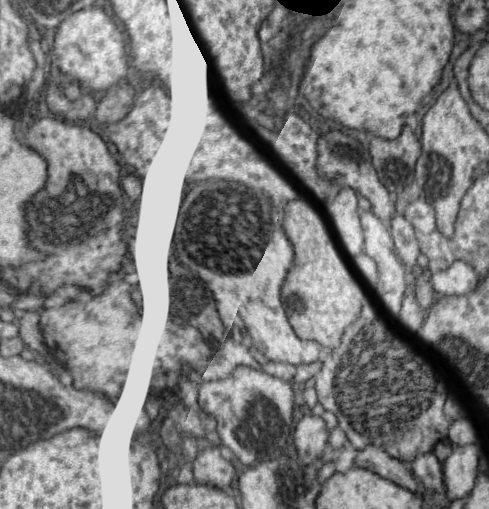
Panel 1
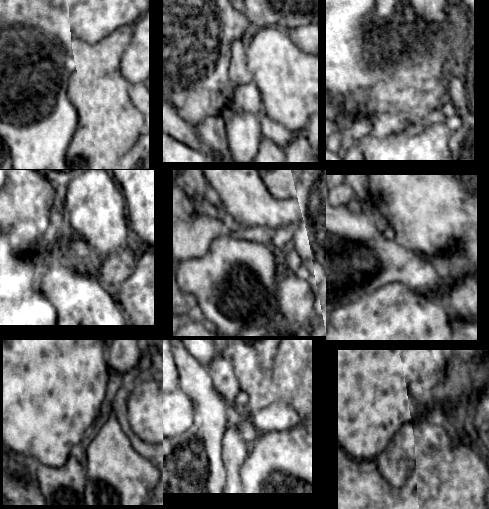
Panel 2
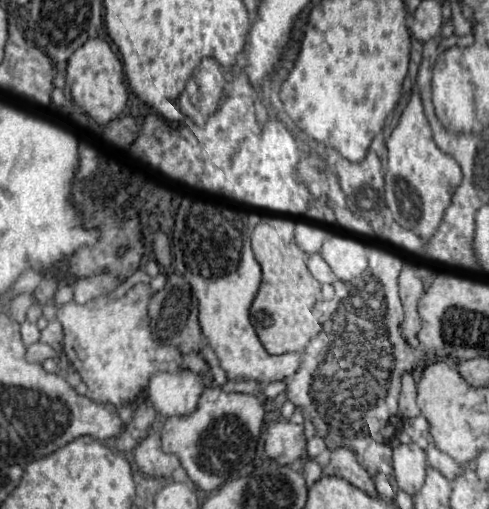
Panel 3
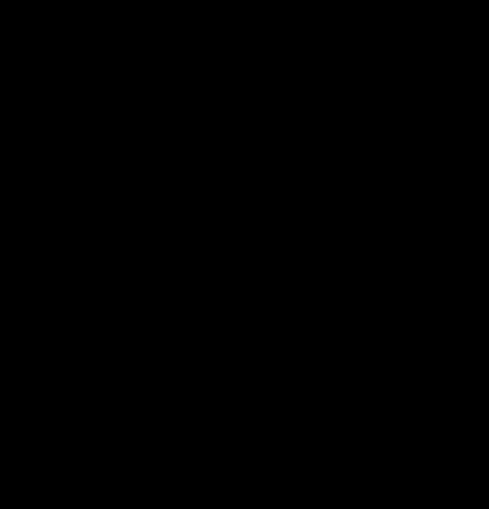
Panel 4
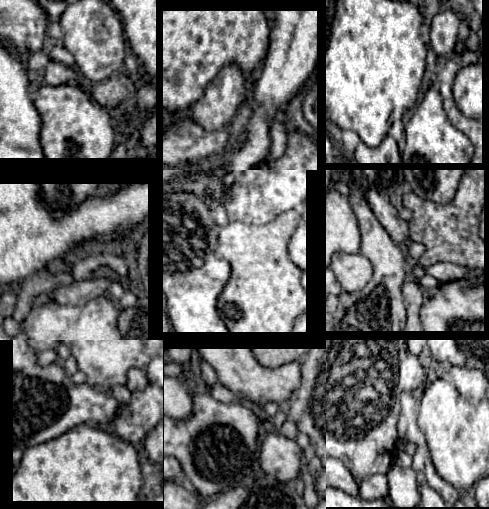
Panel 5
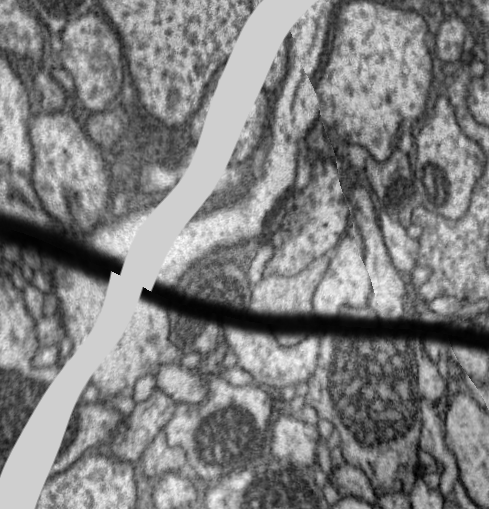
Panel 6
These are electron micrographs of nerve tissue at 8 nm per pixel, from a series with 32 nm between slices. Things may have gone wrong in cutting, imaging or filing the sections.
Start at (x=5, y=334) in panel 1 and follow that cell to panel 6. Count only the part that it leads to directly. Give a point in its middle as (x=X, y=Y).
(x=35, y=300)

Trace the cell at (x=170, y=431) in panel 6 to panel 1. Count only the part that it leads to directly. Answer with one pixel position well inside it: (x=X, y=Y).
(x=254, y=411)

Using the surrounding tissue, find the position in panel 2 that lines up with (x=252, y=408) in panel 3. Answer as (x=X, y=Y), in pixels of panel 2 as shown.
(x=262, y=257)

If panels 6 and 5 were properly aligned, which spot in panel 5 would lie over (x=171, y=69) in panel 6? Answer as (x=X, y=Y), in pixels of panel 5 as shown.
(x=173, y=66)

